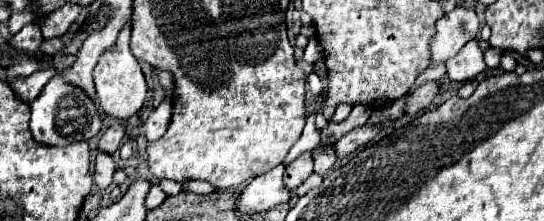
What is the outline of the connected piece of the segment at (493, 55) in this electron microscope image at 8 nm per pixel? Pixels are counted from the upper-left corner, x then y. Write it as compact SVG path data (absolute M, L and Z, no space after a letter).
M490 47L488 51L486 51L486 65L490 67L490 69L494 69L494 67L498 67L500 65L500 59L502 59L502 55L506 53L506 49L496 49L496 47Z

